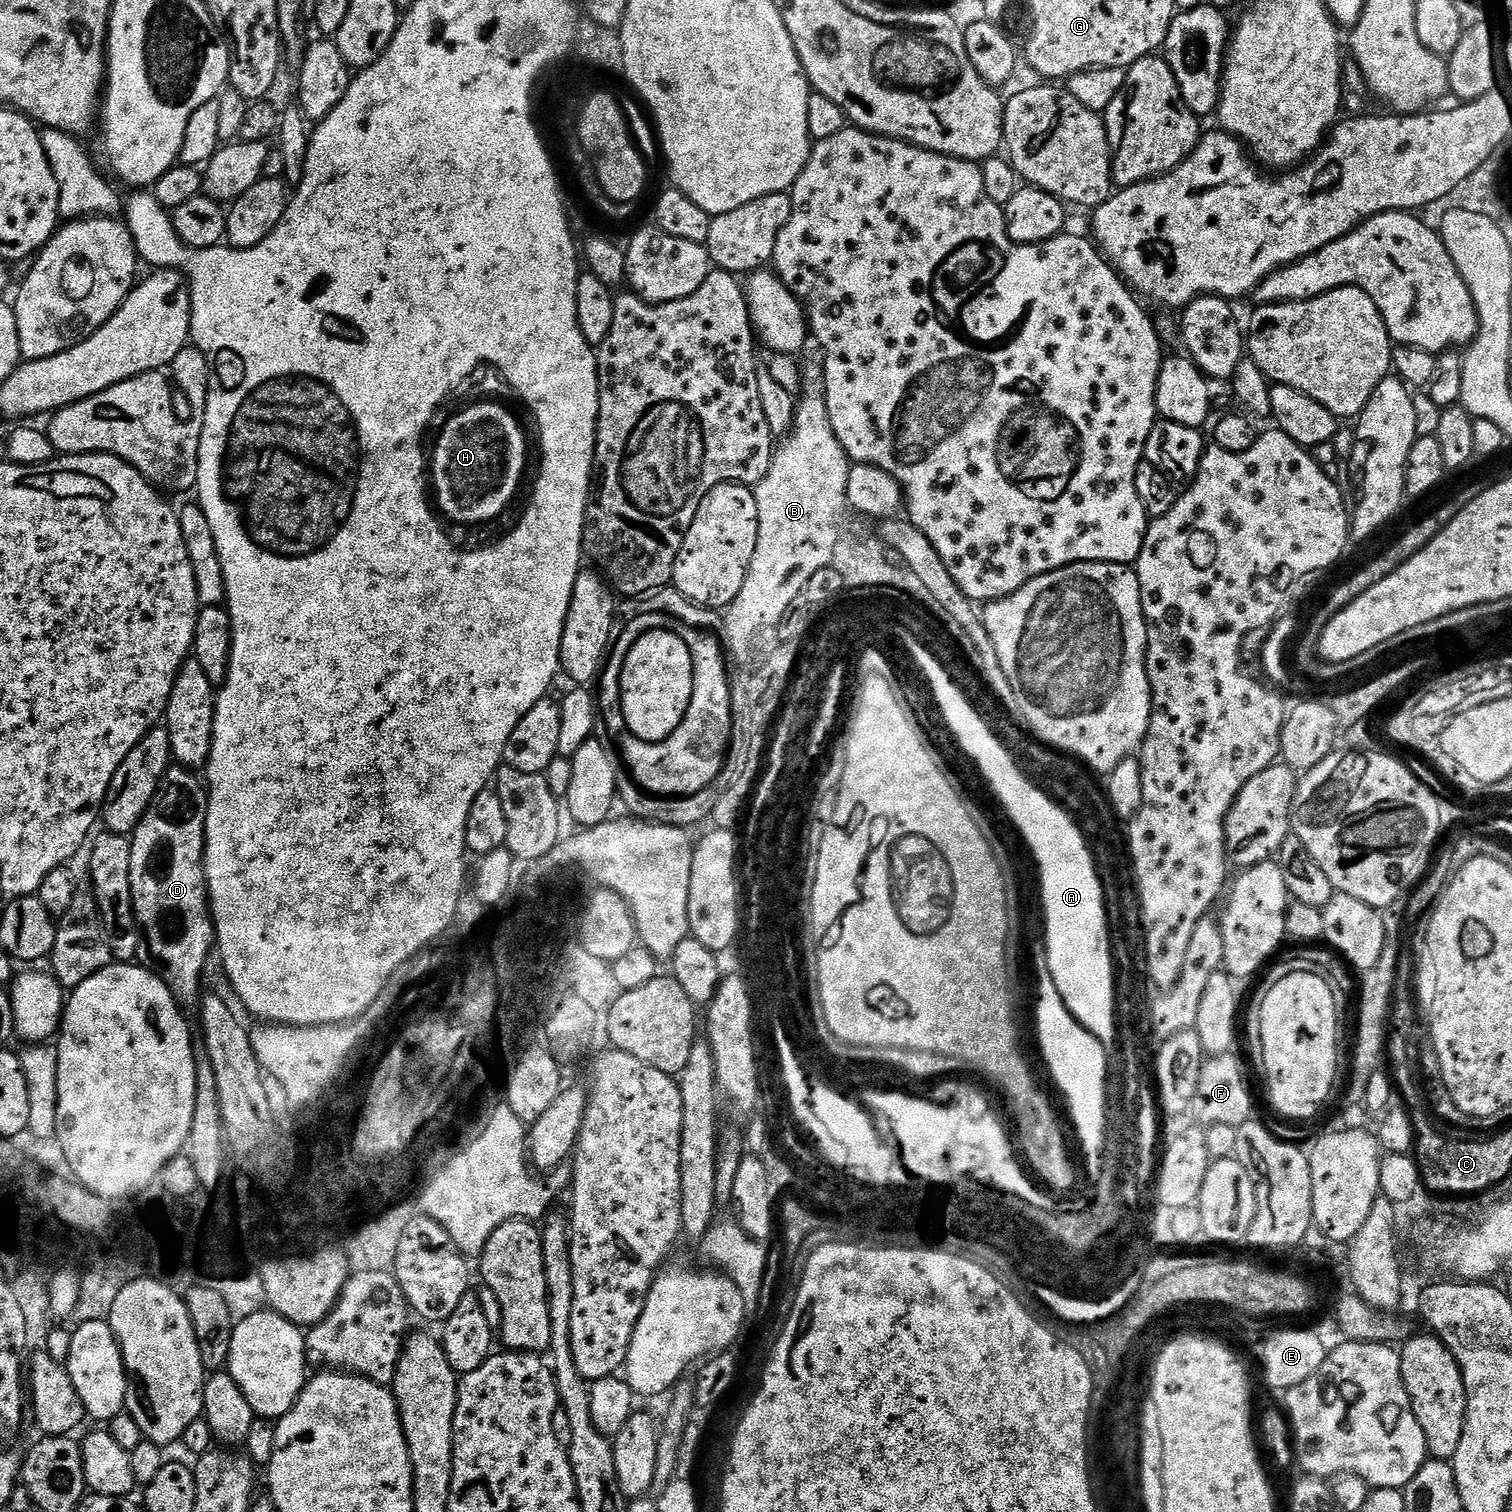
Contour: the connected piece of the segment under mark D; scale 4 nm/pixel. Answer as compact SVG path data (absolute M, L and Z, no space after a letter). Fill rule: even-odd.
M169 766L160 779L160 789L154 794L152 805L146 810L142 822L131 833L130 886L136 924L140 928L140 945L136 960L141 968L153 972L170 990L181 1006L199 1005L202 999L200 983L204 980L204 967L208 964L208 951L214 948L212 909L208 903L208 880L204 876L204 835L208 794L195 771L183 766Z

